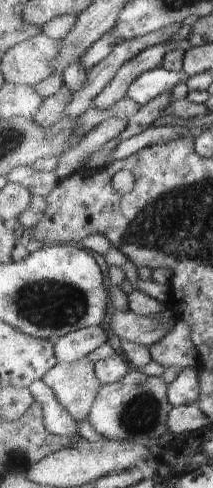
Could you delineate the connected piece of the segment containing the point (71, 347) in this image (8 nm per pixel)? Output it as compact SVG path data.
M91 326L56 339L55 353L60 362L75 363L89 357L99 347L107 345L108 341L109 335L103 326Z

